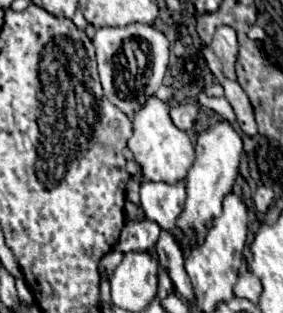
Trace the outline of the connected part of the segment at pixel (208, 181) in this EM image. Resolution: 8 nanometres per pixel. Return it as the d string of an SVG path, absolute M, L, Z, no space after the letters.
M220 119L218 123L210 125L198 135L196 141L196 159L194 165L188 171L188 199L186 199L186 209L178 217L178 227L190 237L190 241L202 241L206 233L206 225L216 219L222 213L222 199L228 191L232 191L236 175L238 175L238 165L242 157L242 137L234 129L234 125L226 119Z

